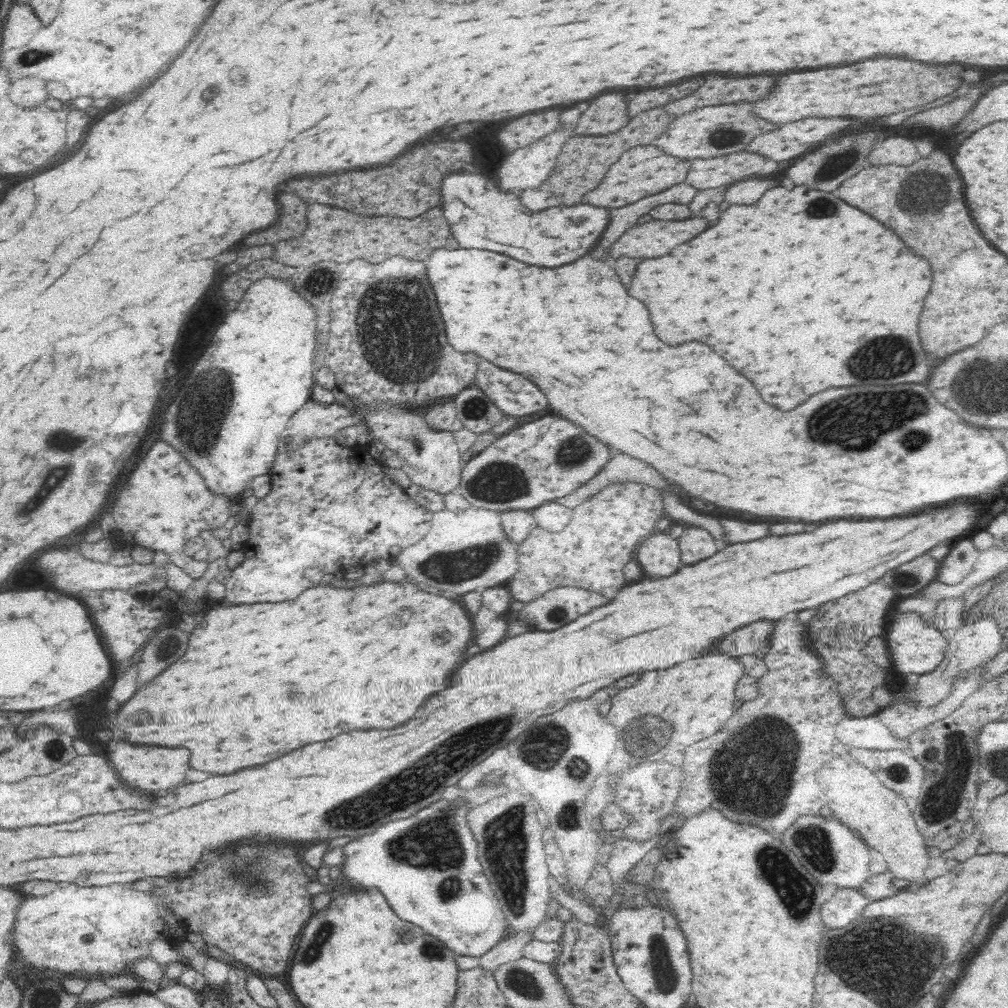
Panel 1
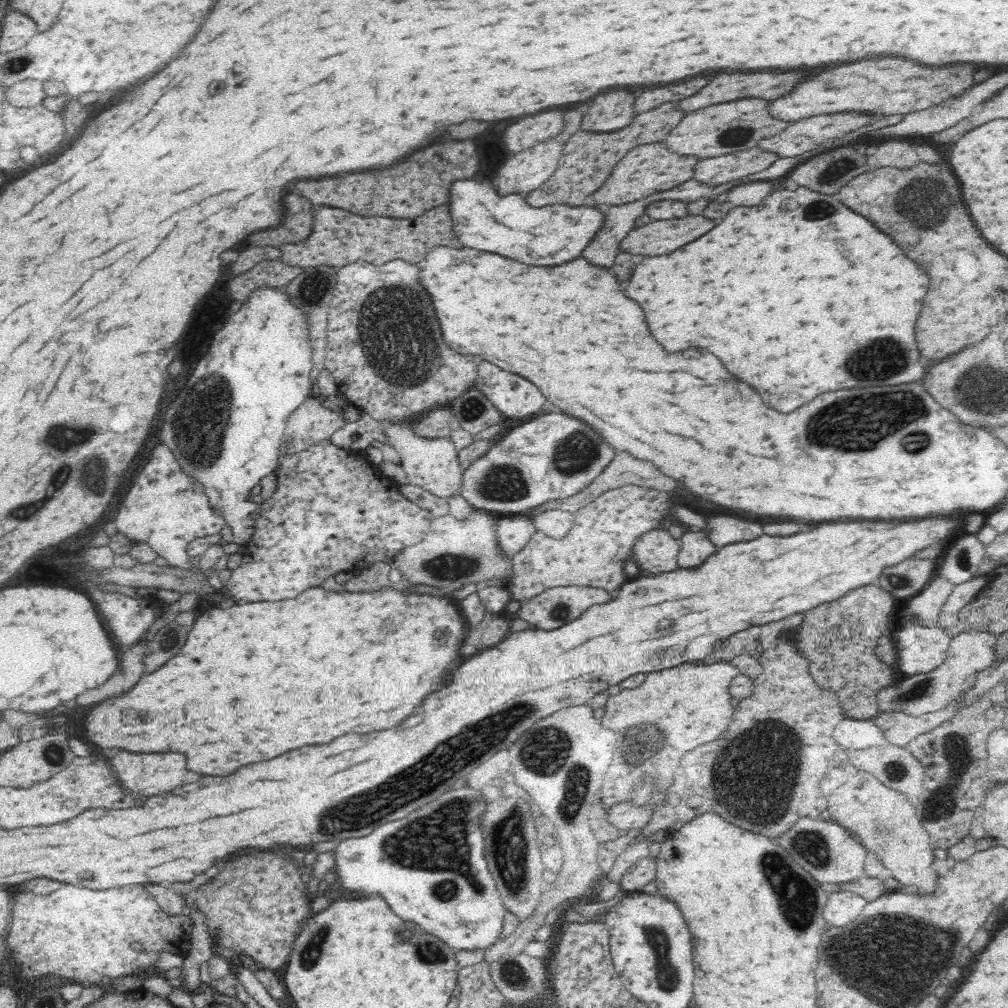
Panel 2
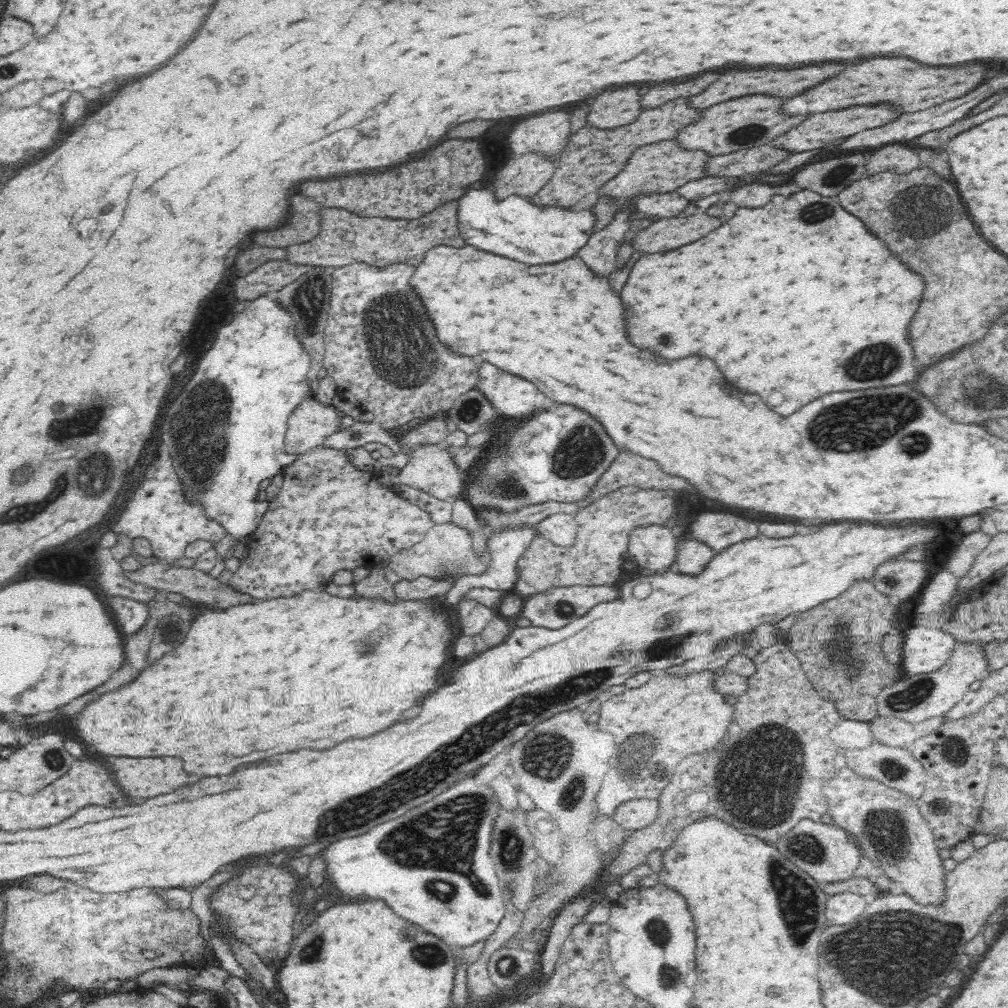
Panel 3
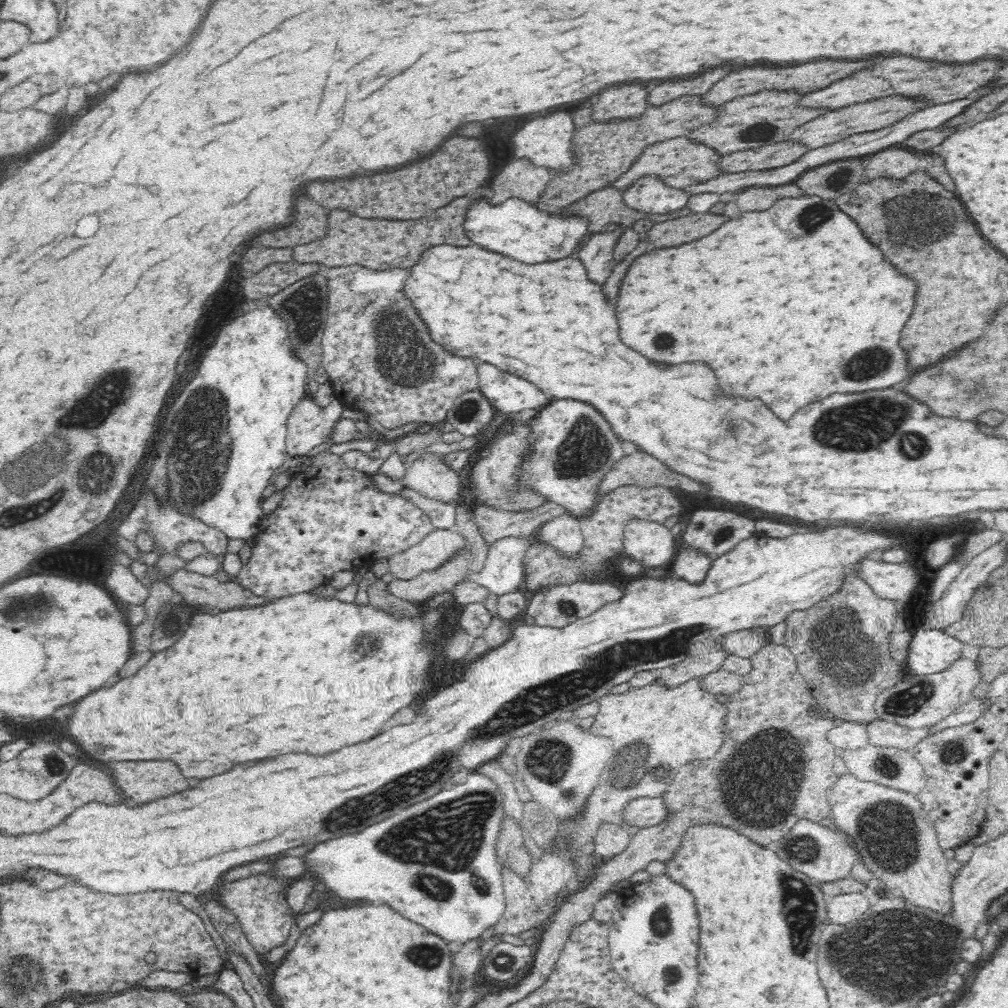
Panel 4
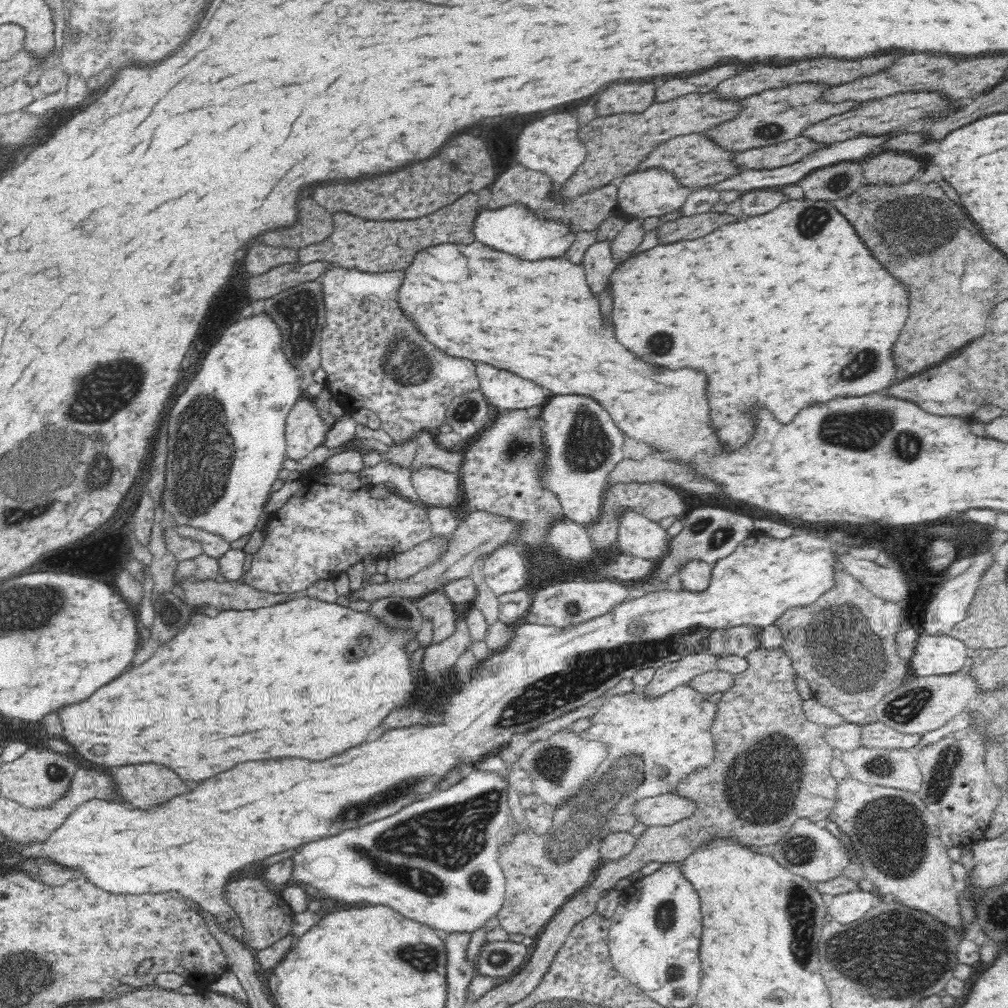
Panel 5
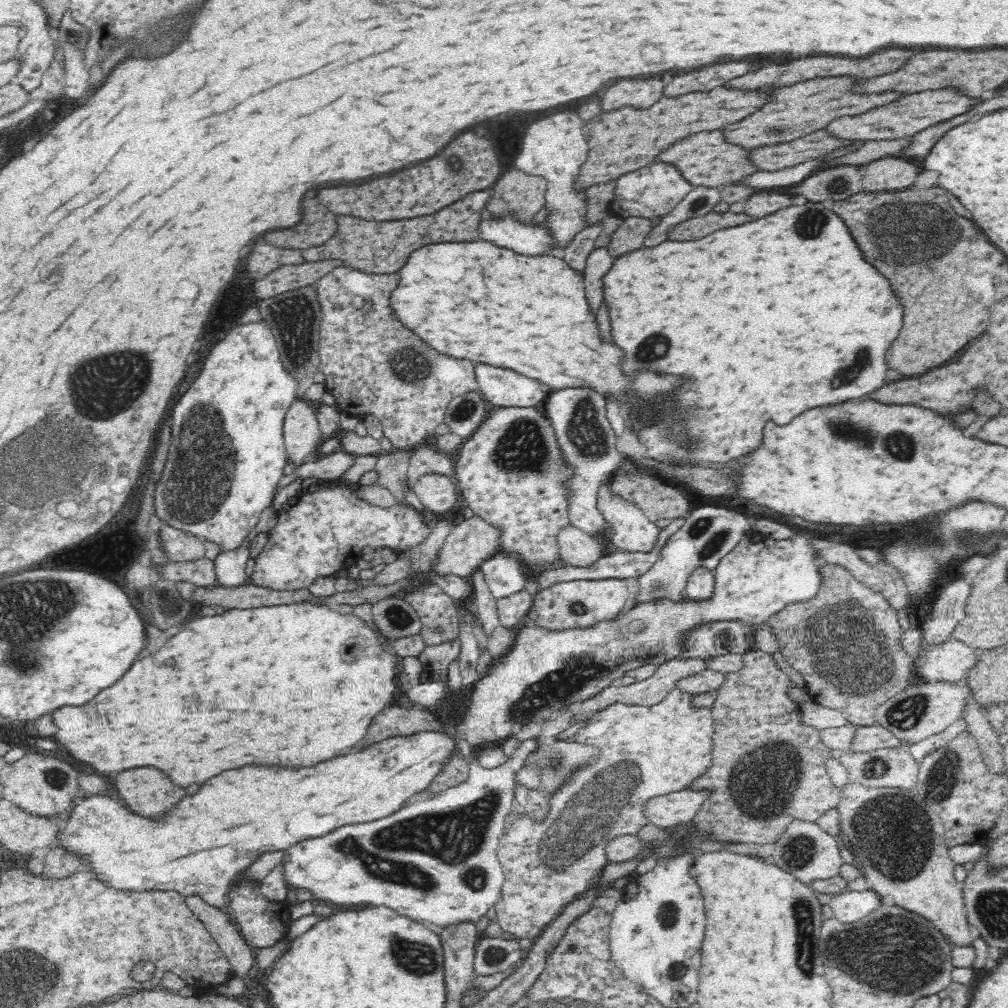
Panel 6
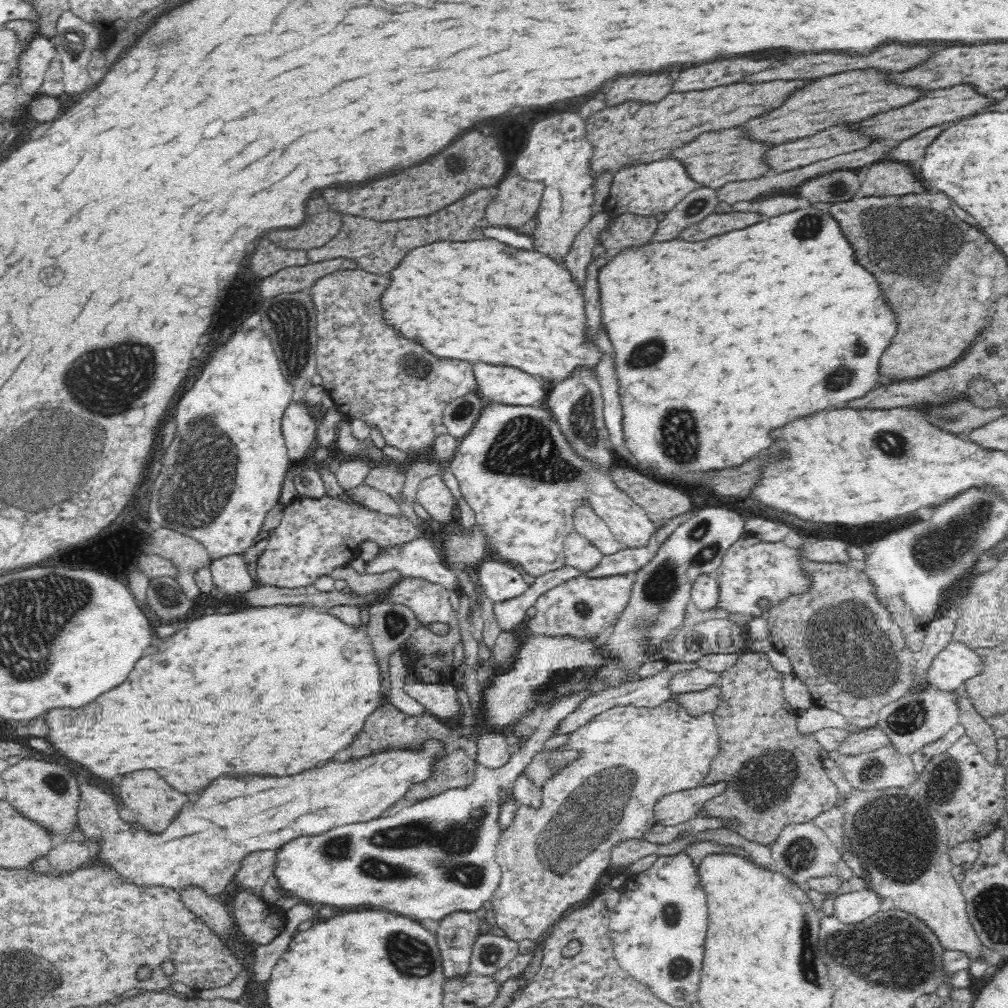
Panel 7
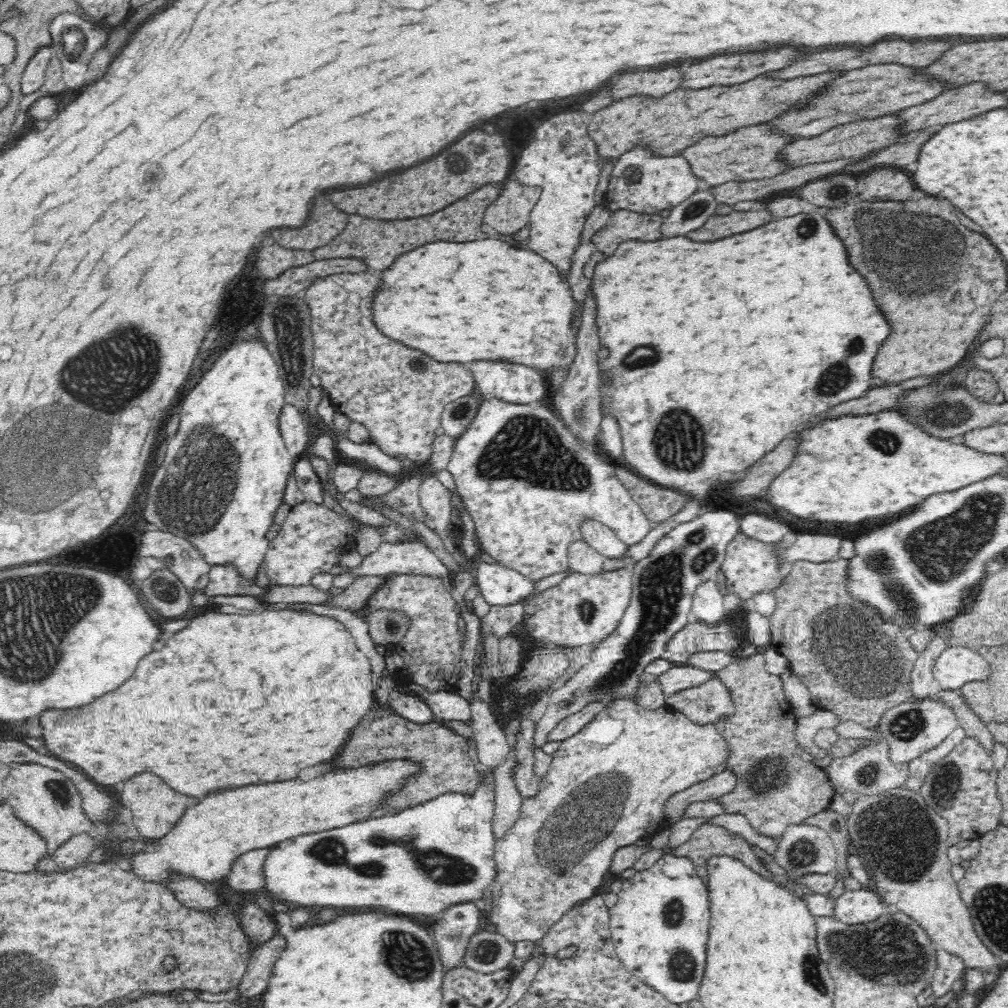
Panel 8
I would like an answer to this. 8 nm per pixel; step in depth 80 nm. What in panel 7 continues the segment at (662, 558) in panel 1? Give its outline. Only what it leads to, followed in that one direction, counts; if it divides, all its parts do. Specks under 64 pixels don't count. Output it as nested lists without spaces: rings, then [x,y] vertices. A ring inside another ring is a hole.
[[[490,402],[474,428],[460,441],[448,470],[458,480],[464,500],[475,513],[475,522],[487,533],[492,556],[519,564],[525,572],[537,578],[545,572],[565,565],[563,542],[565,536],[574,532],[574,509],[587,499],[600,518],[609,527],[622,548],[636,549],[648,546],[659,527],[650,520],[646,511],[627,494],[616,488],[610,471],[598,473],[578,458],[560,434],[556,422],[544,405],[508,406]]]

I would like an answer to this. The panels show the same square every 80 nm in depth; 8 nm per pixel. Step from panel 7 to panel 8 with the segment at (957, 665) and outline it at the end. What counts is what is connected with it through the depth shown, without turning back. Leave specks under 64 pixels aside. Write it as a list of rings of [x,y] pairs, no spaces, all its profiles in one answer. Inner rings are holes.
[[[950,643],[935,660],[932,667],[933,680],[942,690],[959,691],[967,682],[985,679],[989,664],[979,653],[965,644]]]

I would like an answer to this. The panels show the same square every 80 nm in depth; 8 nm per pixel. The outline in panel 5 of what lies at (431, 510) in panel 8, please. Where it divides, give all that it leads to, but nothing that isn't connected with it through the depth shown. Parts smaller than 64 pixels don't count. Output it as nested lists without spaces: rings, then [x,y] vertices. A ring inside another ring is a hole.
[[[434,464],[410,470],[410,480],[420,503],[426,505],[450,507],[460,494],[460,474]]]

